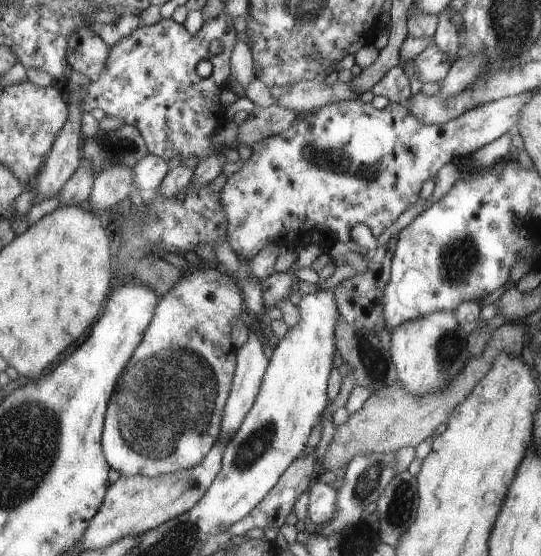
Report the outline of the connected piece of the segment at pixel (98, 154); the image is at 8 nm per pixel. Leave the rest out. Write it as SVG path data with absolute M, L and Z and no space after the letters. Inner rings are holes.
M122 123L108 131L98 128L93 137L81 139L81 149L78 161L89 161L94 176L109 165L121 165L132 170L137 161L148 155L139 131L133 125Z

